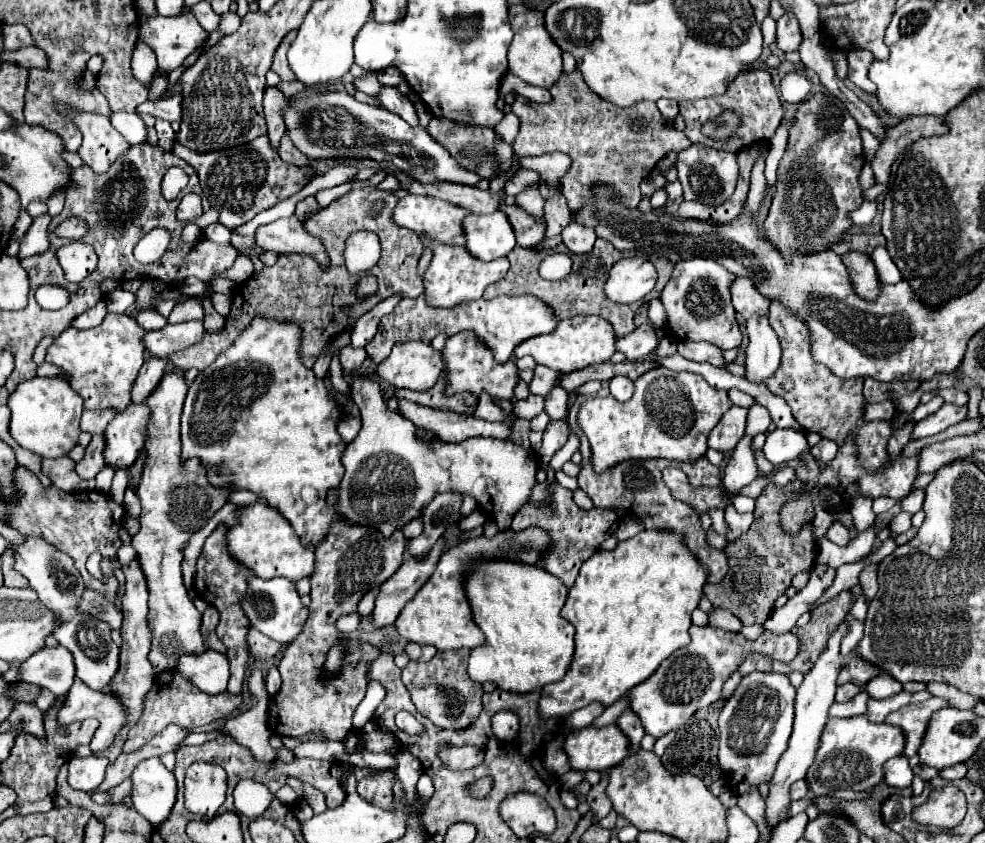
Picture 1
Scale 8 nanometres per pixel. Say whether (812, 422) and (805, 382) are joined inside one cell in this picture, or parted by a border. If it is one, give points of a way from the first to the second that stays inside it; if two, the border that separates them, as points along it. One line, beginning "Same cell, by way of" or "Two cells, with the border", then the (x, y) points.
Same cell, by way of (810, 402)

